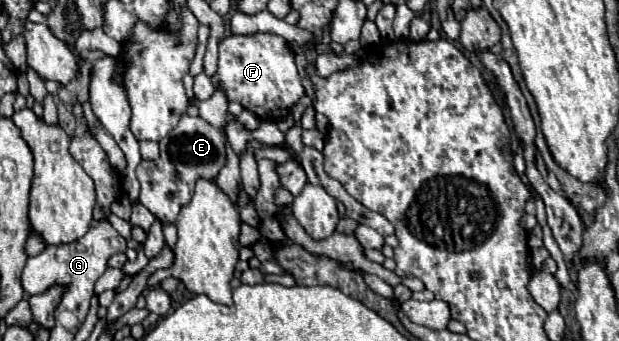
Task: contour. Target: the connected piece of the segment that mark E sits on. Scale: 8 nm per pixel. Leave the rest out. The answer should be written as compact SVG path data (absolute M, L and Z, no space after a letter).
M183 115L179 125L159 141L159 147L161 157L157 161L141 161L141 165L137 167L137 179L141 183L139 203L143 203L163 225L175 225L179 211L183 209L183 205L189 205L193 197L195 183L199 179L215 181L219 171L223 169L227 161L225 135L201 117Z

